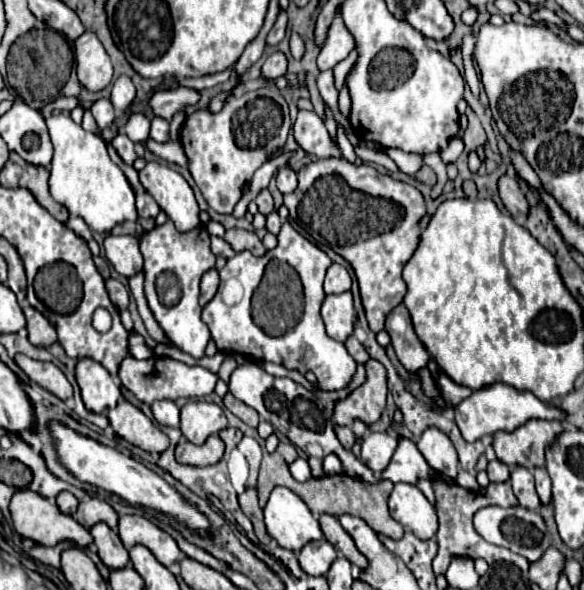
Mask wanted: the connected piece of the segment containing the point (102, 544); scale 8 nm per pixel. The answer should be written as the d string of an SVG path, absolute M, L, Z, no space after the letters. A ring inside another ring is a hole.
M103 522L95 524L91 528L91 536L95 538L99 558L103 560L103 564L109 570L119 570L119 568L125 568L129 564L127 548L123 546L123 542L117 536L117 532L113 532L107 524L103 524Z

